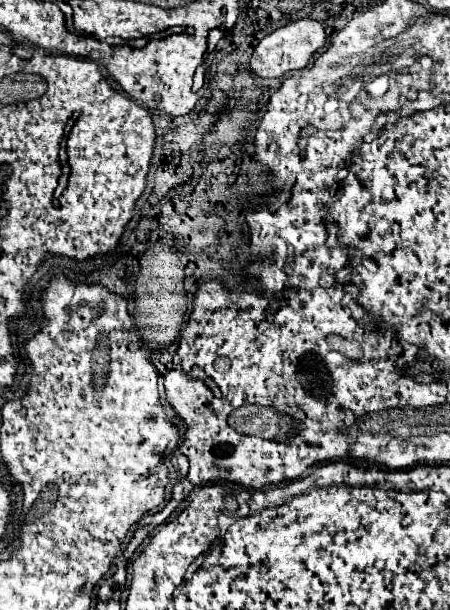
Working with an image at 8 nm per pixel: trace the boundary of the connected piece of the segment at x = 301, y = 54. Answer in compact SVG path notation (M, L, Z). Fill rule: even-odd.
M313 19L293 21L261 39L261 43L253 51L251 69L259 77L281 77L283 73L305 69L309 65L309 59L313 57L313 53L317 49L321 49L325 45L325 41L327 41L327 35L319 21L313 21Z

